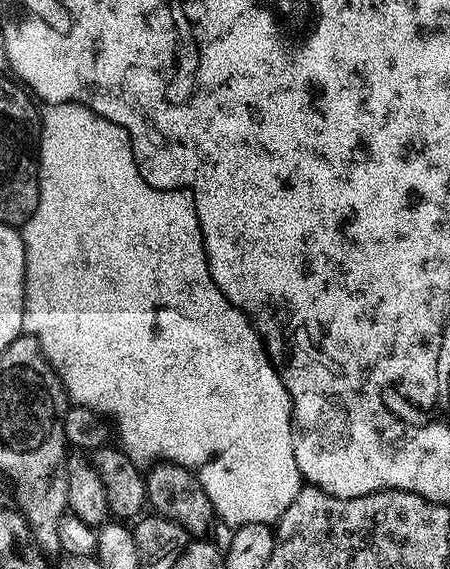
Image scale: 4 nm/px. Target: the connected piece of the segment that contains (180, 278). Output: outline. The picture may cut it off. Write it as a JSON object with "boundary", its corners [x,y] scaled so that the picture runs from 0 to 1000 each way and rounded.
{"boundary":[[[102,186],[96,188],[96,197],[89,197],[89,343],[80,369],[69,376],[53,395],[53,420],[58,424],[58,561],[53,576],[60,585],[73,587],[93,608],[93,624],[104,627],[113,647],[129,657],[129,666],[142,684],[144,694],[151,698],[164,696],[162,708],[173,714],[196,714],[202,722],[216,724],[227,735],[238,740],[253,738],[253,752],[262,757],[260,779],[267,782],[273,794],[289,803],[291,808],[309,817],[340,817],[344,812],[391,812],[402,822],[418,822],[433,837],[440,838],[440,851],[453,861],[453,868],[462,868],[462,875],[471,882],[471,889],[480,896],[480,907],[487,916],[493,914],[502,921],[513,921],[513,930],[529,930],[551,919],[582,919],[607,923],[627,905],[631,896],[640,896],[640,889],[649,889],[649,882],[658,875],[658,868],[676,856],[676,845],[667,826],[658,819],[658,805],[653,803],[653,749],[649,743],[649,719],[644,714],[644,694],[631,678],[631,671],[622,671],[618,652],[609,647],[609,640],[600,634],[600,626],[591,619],[591,606],[584,605],[580,591],[556,566],[556,557],[547,550],[536,548],[524,536],[507,525],[480,503],[480,496],[467,480],[467,462],[458,457],[458,439],[449,434],[449,399],[436,385],[431,369],[431,348],[420,336],[402,330],[338,330],[327,325],[324,316],[311,301],[311,290],[304,276],[293,271],[289,260],[291,234],[276,228],[269,216],[240,214],[238,207],[224,200],[204,200],[202,192],[189,186]]]}

